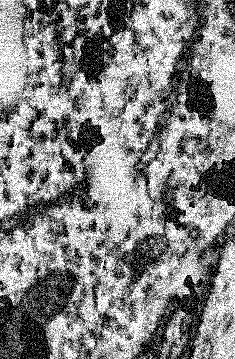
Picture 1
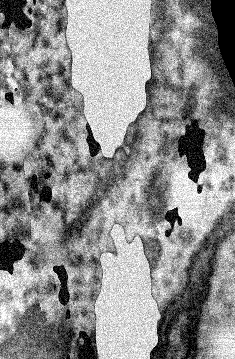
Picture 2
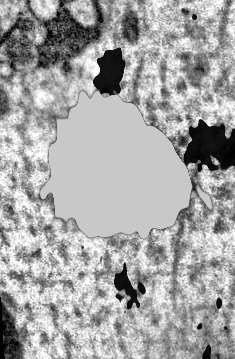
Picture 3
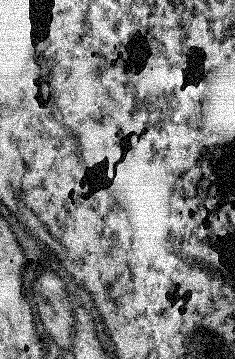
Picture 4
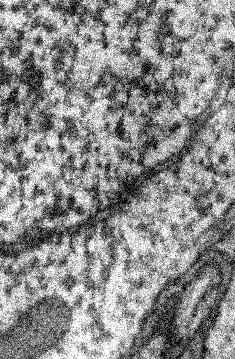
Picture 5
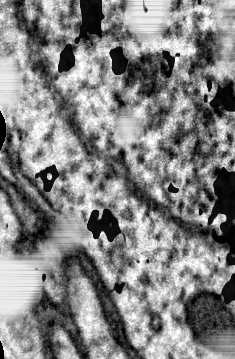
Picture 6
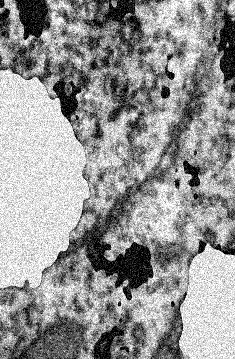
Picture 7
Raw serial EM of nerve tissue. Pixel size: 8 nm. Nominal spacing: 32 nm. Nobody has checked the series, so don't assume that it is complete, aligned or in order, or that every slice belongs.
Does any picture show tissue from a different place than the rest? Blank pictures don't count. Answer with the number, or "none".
3

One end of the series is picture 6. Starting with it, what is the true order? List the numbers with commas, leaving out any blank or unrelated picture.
6, 4, 5, 7, 1, 2

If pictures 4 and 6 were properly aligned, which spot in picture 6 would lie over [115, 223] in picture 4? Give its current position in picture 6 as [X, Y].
[114, 190]

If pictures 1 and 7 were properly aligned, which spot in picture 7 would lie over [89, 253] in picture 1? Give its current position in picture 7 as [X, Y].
[98, 298]

